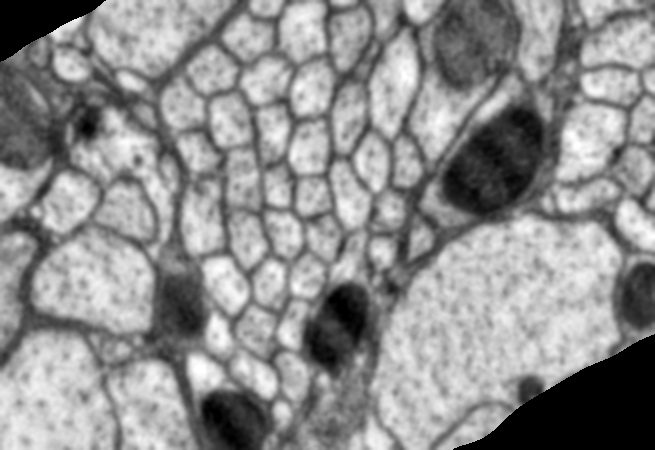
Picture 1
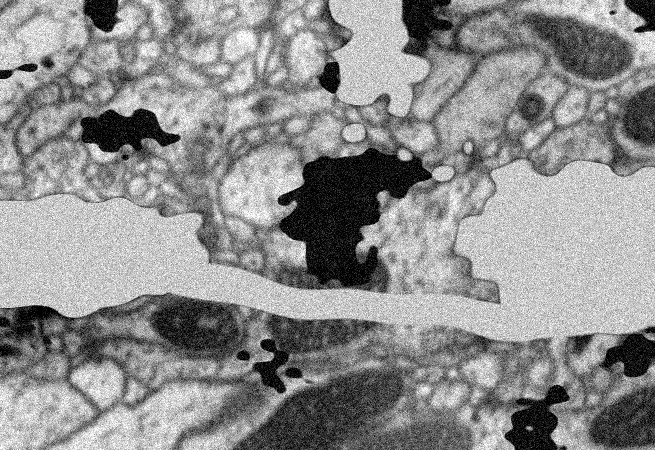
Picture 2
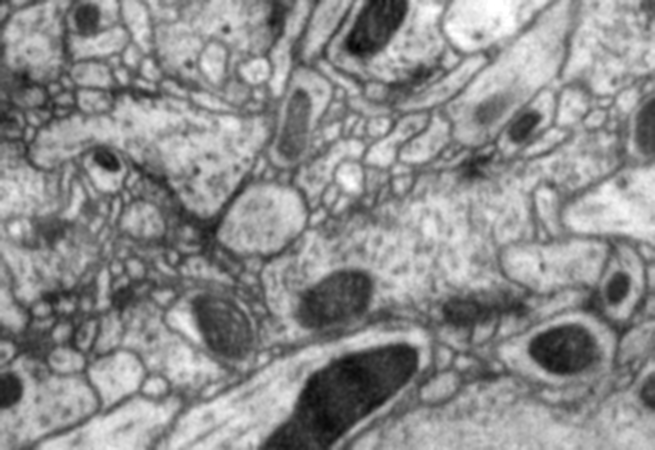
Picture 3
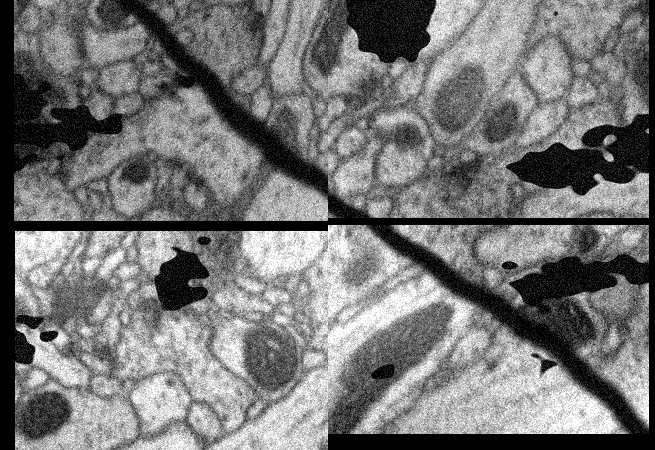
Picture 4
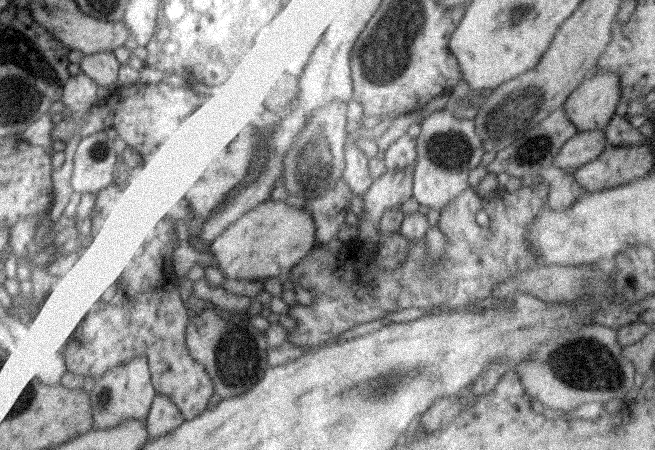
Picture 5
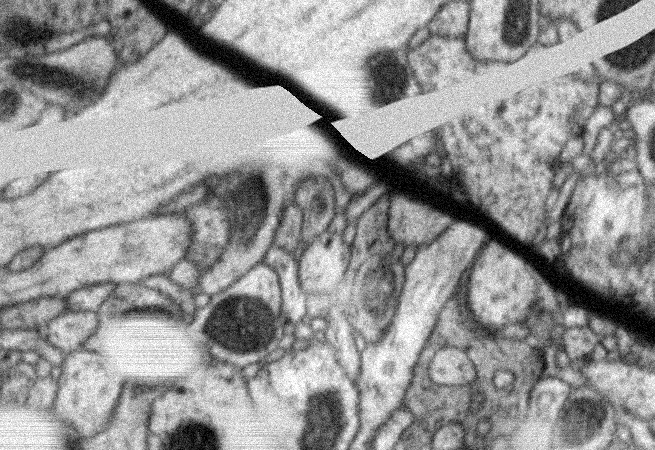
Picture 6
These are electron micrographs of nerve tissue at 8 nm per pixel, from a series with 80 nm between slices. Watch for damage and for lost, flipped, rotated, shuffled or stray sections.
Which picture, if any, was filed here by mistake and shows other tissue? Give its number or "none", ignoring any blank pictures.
1

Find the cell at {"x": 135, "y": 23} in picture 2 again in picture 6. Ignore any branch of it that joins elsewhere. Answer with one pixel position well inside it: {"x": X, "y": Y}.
{"x": 644, "y": 393}

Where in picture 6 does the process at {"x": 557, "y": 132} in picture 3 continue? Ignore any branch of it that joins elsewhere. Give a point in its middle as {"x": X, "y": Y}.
{"x": 65, "y": 332}

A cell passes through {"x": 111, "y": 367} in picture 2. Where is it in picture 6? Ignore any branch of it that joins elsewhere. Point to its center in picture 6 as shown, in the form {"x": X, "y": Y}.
{"x": 503, "y": 21}

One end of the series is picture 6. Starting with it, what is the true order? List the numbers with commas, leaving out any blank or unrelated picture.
6, 5, 4, 3, 2

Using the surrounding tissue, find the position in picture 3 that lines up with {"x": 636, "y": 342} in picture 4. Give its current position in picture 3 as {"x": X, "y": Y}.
{"x": 650, "y": 387}

